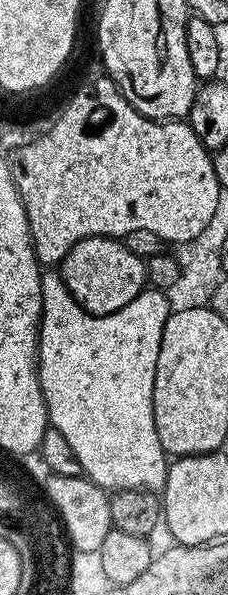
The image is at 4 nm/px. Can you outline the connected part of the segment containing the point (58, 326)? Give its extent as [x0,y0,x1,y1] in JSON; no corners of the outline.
[38,273,171,492]

